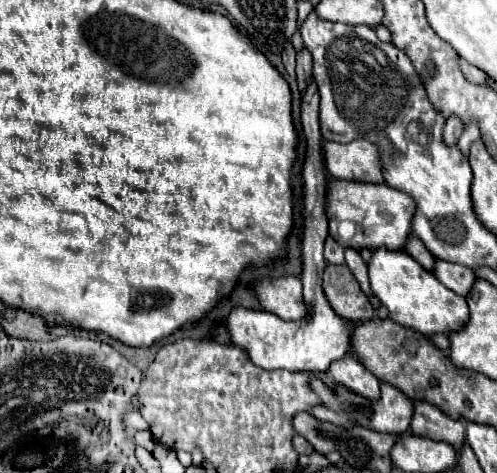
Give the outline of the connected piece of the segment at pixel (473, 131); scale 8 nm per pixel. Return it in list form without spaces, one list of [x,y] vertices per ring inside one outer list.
[[[470,124],[470,126],[466,126],[466,128],[464,128],[464,132],[462,132],[462,136],[458,138],[458,150],[460,150],[464,156],[468,156],[468,152],[470,152],[470,146],[472,146],[476,140],[480,140],[478,126],[476,126],[476,124]]]

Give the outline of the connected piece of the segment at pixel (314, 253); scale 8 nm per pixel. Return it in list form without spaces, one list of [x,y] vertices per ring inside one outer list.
[[[312,82],[304,94],[302,100],[302,128],[304,128],[304,136],[306,136],[306,158],[304,158],[304,168],[302,168],[302,176],[304,176],[304,202],[306,202],[306,230],[304,230],[304,274],[302,278],[306,278],[306,316],[300,322],[286,322],[282,318],[278,318],[272,312],[266,310],[248,310],[242,306],[234,306],[232,312],[226,318],[226,332],[230,334],[230,342],[234,346],[240,346],[250,362],[254,362],[256,366],[264,368],[264,370],[290,370],[290,372],[326,372],[328,366],[342,358],[344,354],[350,352],[350,334],[352,334],[352,326],[340,318],[328,304],[324,292],[322,292],[322,272],[324,272],[324,240],[328,236],[328,222],[326,222],[326,214],[324,214],[324,186],[326,186],[326,176],[324,176],[324,164],[322,164],[322,134],[320,134],[320,98],[316,92],[316,84]]]

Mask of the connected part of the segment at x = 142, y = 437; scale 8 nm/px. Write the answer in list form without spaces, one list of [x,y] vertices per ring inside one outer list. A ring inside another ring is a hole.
[[[138,430],[138,432],[134,432],[134,438],[136,438],[136,442],[138,442],[140,446],[144,446],[148,452],[152,452],[154,446],[156,446],[156,442],[154,442],[154,438],[152,438],[152,434],[150,434],[148,430]]]

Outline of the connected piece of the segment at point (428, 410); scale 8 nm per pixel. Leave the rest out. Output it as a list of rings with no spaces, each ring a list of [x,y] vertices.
[[[414,402],[414,416],[412,416],[410,430],[420,436],[444,440],[454,448],[460,448],[466,436],[466,428],[460,420],[442,414],[438,408],[430,406],[428,402]]]

